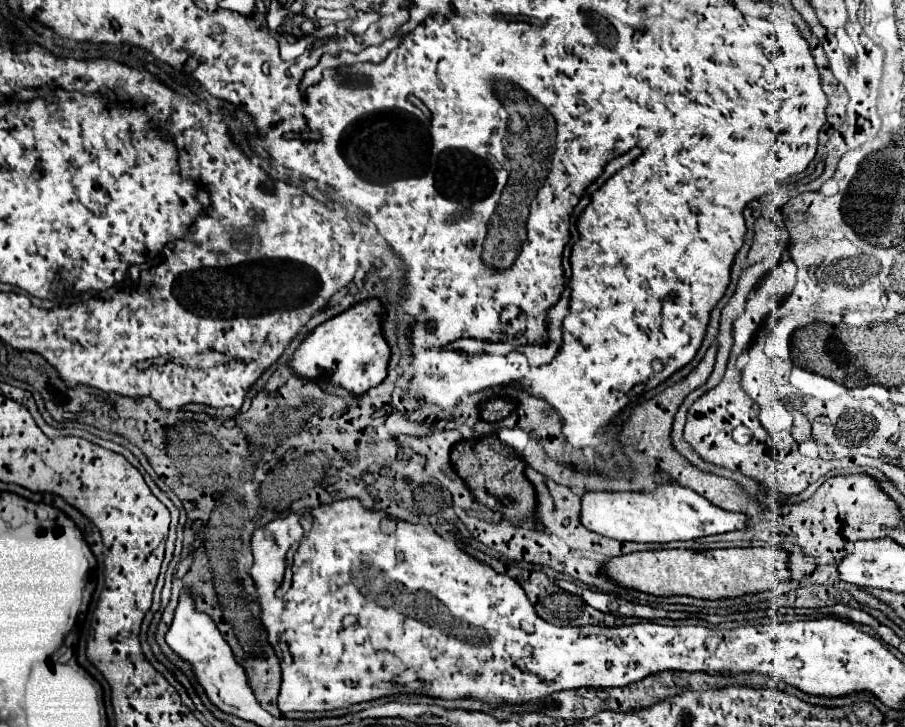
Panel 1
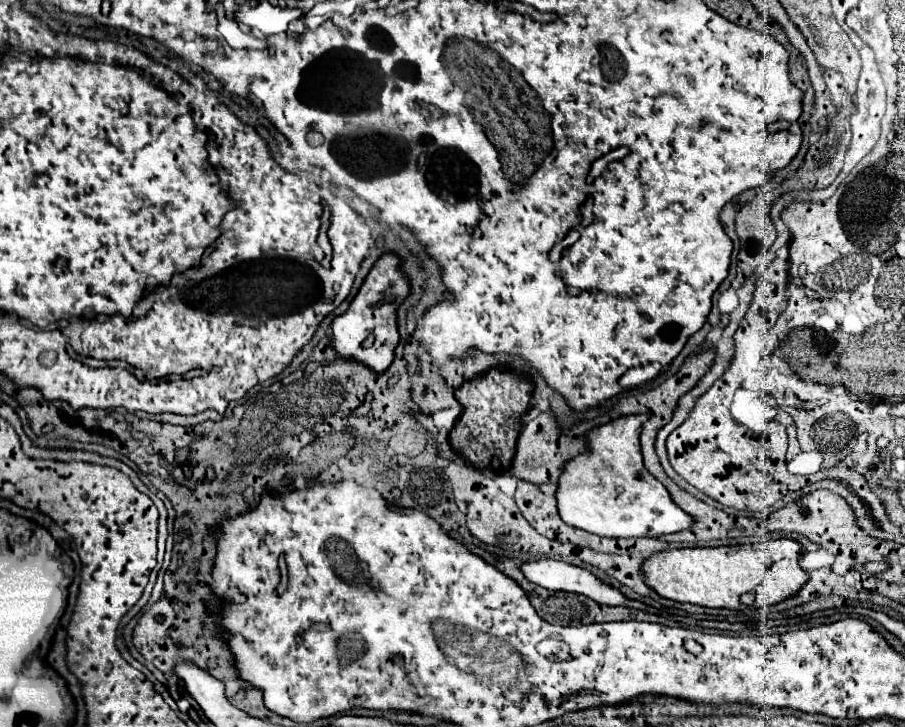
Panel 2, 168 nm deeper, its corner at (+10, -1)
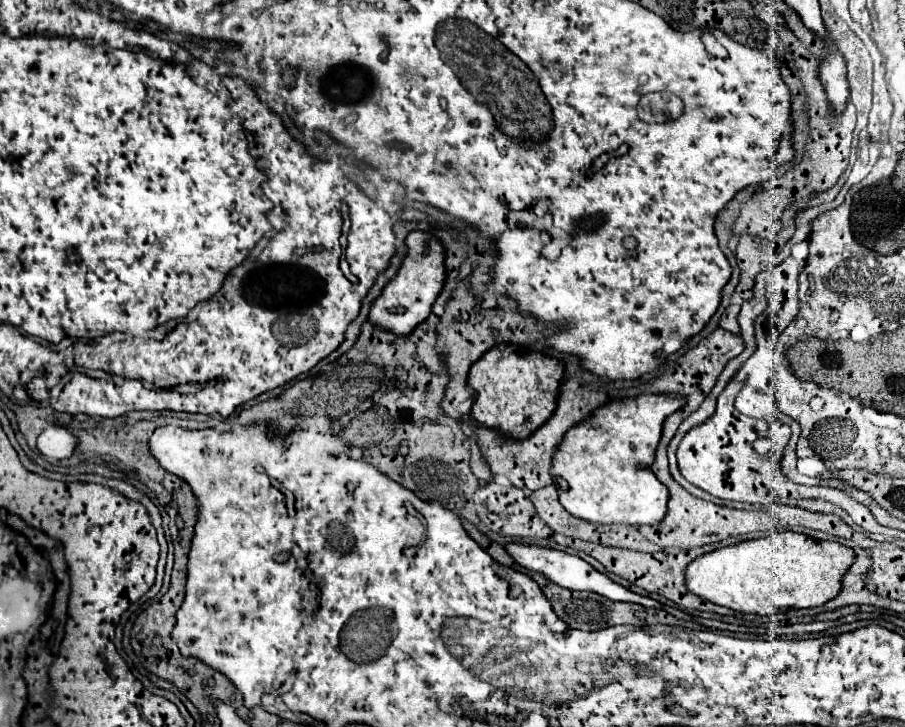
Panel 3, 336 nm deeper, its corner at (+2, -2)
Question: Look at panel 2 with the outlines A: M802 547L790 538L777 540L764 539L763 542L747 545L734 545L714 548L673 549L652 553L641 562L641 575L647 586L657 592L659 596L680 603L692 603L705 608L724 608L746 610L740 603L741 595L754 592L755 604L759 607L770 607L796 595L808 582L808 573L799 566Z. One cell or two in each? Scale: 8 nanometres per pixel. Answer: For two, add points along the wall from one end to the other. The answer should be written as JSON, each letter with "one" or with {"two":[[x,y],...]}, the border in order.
{"A":"one"}

